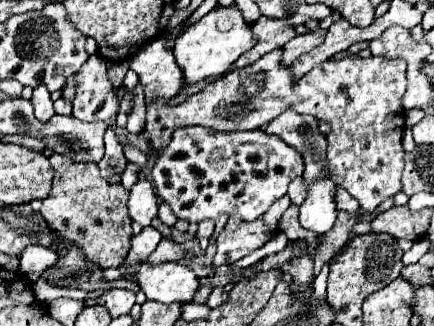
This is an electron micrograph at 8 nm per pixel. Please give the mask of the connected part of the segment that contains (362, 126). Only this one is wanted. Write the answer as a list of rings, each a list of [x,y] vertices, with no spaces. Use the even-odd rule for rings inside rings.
[[[161,36],[133,54],[129,64],[129,68],[139,74],[145,90],[147,122],[143,138],[149,140],[155,150],[163,150],[177,128],[205,126],[217,132],[257,130],[291,108],[331,122],[325,170],[337,186],[345,188],[361,204],[365,212],[375,212],[383,200],[401,192],[401,172],[405,166],[405,152],[401,146],[405,110],[401,98],[407,88],[403,58],[391,60],[371,56],[363,60],[359,56],[349,56],[343,60],[325,60],[301,80],[293,82],[289,68],[281,66],[281,50],[273,50],[255,64],[231,70],[217,82],[207,84],[201,92],[187,96],[181,104],[171,104],[171,100],[181,94],[183,76],[179,76],[181,70],[175,66],[175,56],[165,48]]]

